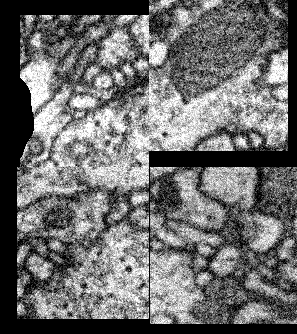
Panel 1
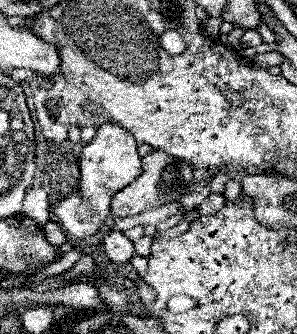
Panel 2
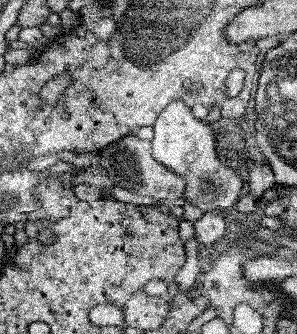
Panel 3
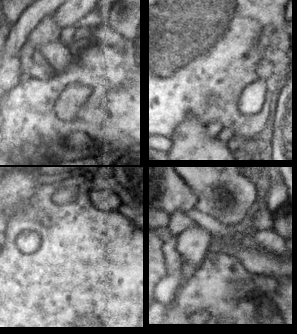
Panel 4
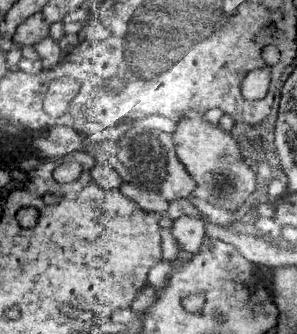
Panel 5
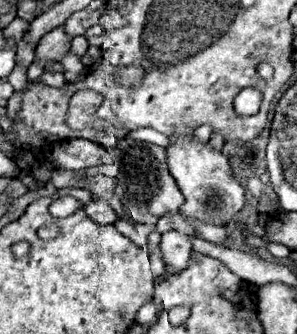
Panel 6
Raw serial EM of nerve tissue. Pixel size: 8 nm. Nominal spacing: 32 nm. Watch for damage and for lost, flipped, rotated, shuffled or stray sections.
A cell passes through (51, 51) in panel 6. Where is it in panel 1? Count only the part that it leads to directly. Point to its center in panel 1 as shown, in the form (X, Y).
(118, 47)

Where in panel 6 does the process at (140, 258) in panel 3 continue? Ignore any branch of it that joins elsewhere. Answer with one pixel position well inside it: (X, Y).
(85, 286)

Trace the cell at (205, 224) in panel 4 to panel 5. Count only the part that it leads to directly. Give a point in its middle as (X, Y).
(218, 216)

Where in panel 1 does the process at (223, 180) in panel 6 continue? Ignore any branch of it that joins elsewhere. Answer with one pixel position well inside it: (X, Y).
(230, 175)

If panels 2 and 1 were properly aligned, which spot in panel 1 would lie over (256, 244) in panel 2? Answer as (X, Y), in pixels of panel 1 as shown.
(101, 257)

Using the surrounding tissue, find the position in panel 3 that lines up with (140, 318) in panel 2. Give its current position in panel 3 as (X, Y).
(196, 298)

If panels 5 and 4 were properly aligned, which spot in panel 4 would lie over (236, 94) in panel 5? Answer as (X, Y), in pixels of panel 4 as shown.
(233, 110)

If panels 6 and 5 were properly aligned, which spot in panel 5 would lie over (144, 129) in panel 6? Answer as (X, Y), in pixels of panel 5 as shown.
(152, 116)

